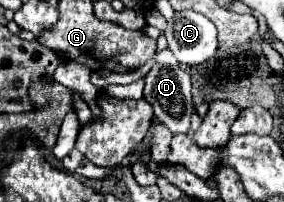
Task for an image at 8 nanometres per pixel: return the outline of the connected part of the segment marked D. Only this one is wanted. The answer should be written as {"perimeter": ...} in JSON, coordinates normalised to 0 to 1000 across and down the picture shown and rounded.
{"perimeter":[[[581,233],[553,262],[546,322],[511,371],[511,441],[504,490],[539,530],[539,559],[553,599],[588,619],[602,658],[658,658],[665,649],[665,589],[673,589],[673,381],[665,361],[630,322],[616,272]]]}

